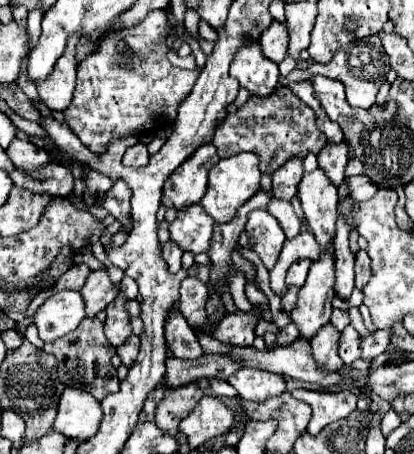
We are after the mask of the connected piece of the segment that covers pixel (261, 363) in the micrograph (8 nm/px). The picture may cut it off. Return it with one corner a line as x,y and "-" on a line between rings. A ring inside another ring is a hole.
297,338
287,346
277,346
275,350
257,350
253,346
233,348
227,352
227,356
235,358
241,366
291,376
317,386
335,386
345,378
343,374
319,374
319,370
315,370
315,360
311,358
311,346
303,338

